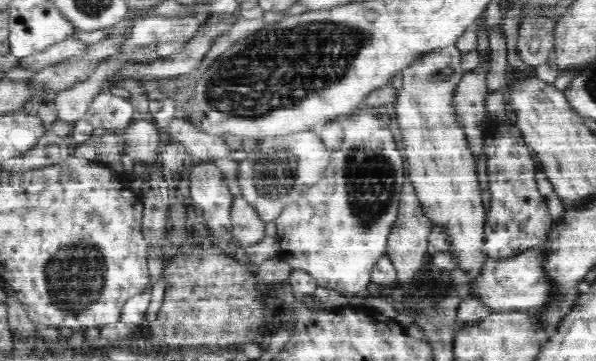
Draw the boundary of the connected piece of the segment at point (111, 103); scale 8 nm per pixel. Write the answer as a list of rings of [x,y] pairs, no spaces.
[[[102,91],[91,100],[83,118],[73,124],[71,135],[76,144],[80,145],[89,140],[95,128],[106,128],[109,131],[127,128],[136,115],[129,99]]]

